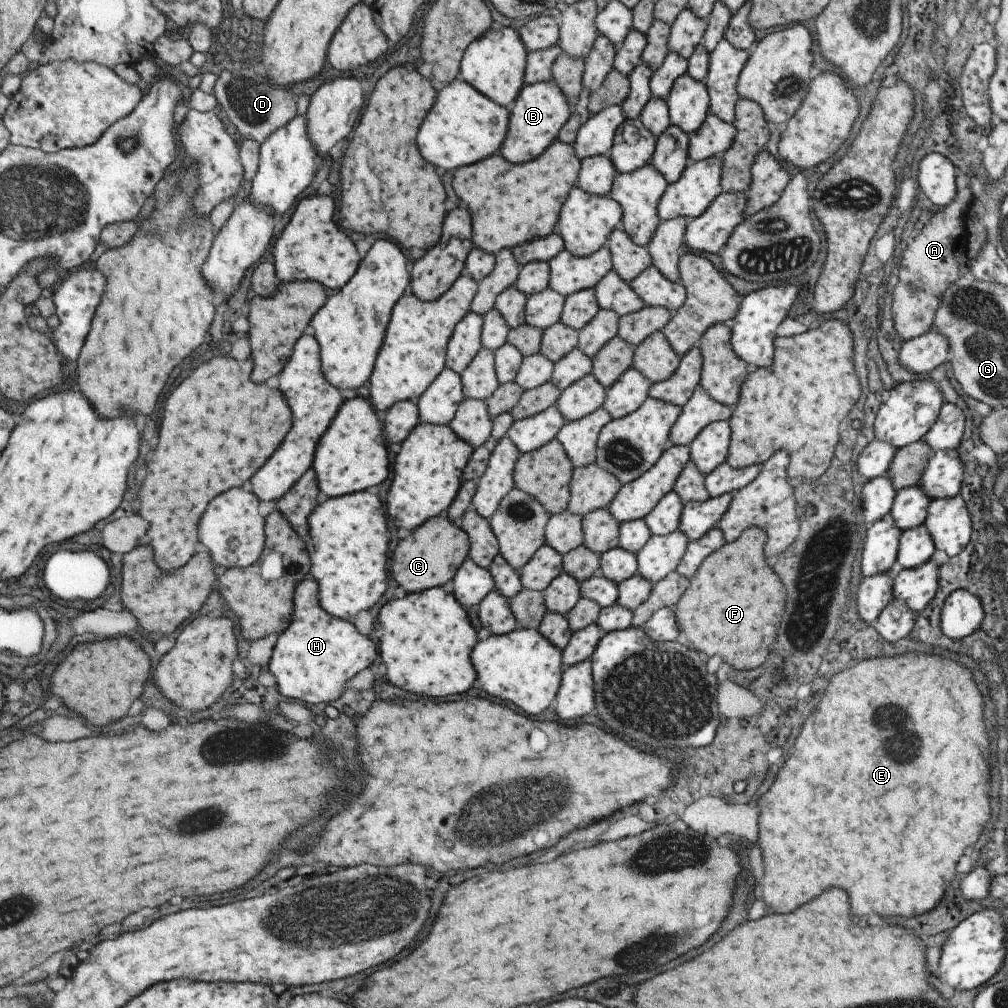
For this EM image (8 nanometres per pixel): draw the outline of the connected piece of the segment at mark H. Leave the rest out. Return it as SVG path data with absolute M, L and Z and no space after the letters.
M313 578L297 588L297 616L292 619L293 624L280 632L267 670L276 676L279 692L285 699L303 704L335 700L352 676L367 668L378 654L372 638L357 632L350 621L331 616L321 608L318 584Z

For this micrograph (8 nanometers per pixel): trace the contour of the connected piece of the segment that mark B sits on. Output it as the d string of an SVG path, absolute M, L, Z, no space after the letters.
M555 81L523 84L517 98L509 107L508 127L498 148L499 154L513 164L523 164L536 159L545 148L557 140L559 129L567 122L571 110L566 96Z

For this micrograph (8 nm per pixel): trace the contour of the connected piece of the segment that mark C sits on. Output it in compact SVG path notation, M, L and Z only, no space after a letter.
M445 514L428 518L411 532L411 535L401 539L393 550L390 561L389 577L392 577L407 593L424 591L431 587L441 587L447 580L451 580L455 571L468 556L468 536L457 524L453 524Z

